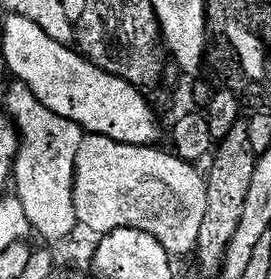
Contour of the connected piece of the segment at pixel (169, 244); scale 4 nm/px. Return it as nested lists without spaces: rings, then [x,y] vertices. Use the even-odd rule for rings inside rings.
[[[89,133],[81,136],[80,146],[78,147],[78,159],[76,160],[76,170],[74,171],[74,205],[77,222],[84,225],[92,233],[105,235],[110,232],[118,231],[119,228],[134,228],[138,231],[148,232],[163,245],[165,251],[173,258],[178,259],[183,253],[191,254],[198,243],[198,231],[202,231],[202,219],[206,219],[206,187],[208,182],[203,172],[196,170],[195,164],[184,161],[175,152],[160,149],[150,145],[131,145],[130,143],[118,143],[114,139],[106,139],[97,133]]]

